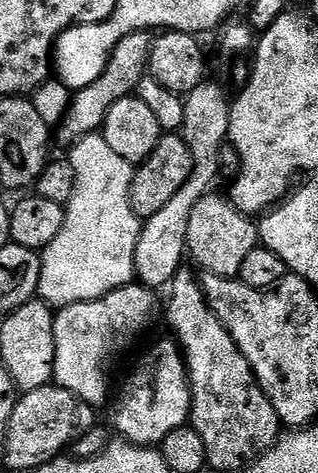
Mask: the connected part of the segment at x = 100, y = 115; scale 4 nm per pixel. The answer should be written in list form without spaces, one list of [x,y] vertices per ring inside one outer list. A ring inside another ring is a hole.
[[[132,32],[119,42],[119,46],[115,46],[113,56],[107,62],[103,74],[99,74],[99,78],[95,78],[95,82],[91,86],[79,90],[70,99],[65,117],[61,119],[61,123],[56,129],[56,139],[58,136],[65,146],[72,146],[82,140],[84,136],[100,133],[104,129],[107,110],[111,110],[111,106],[115,106],[115,102],[134,95],[139,82],[145,79],[153,41],[154,37],[150,33]]]

